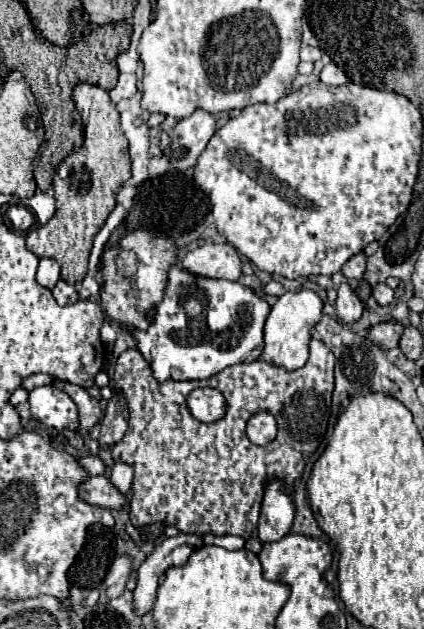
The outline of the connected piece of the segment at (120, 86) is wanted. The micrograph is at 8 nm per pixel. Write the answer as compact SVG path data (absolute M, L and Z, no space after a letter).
M121 72L117 86L109 92L111 100L117 104L123 98L131 98L137 92L137 76L131 72Z

